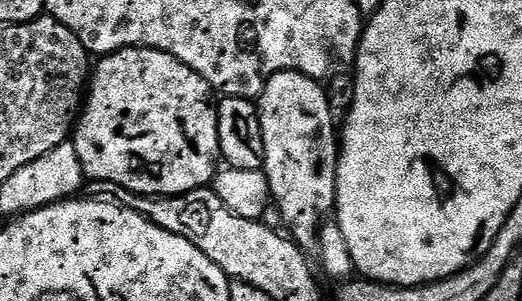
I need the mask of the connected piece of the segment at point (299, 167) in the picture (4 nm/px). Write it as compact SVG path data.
M280 70L270 78L266 78L265 91L261 93L259 99L265 153L263 169L269 181L269 193L288 237L306 252L316 247L317 231L328 215L325 213L328 210L330 213L337 205L339 134L338 131L333 131L333 110L329 107L329 98L321 86L324 85L316 78L309 78L294 70Z

